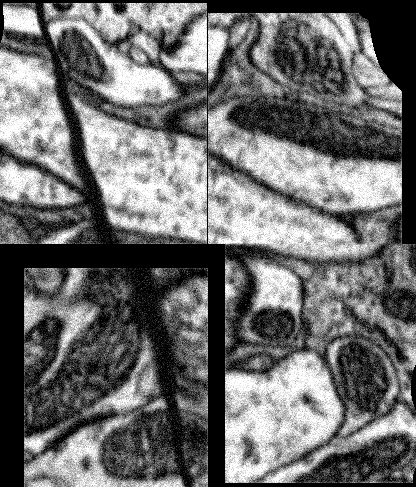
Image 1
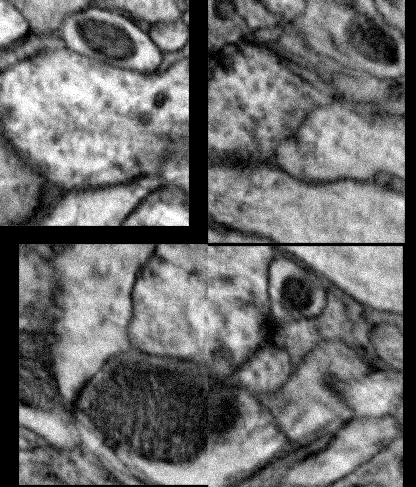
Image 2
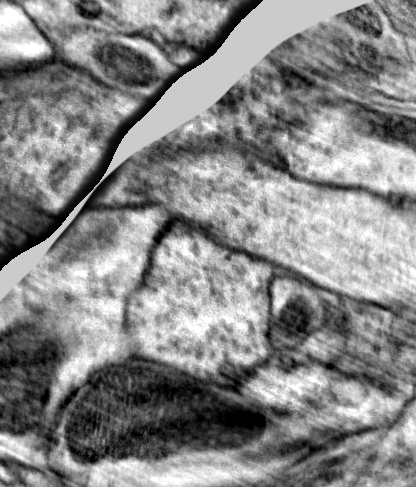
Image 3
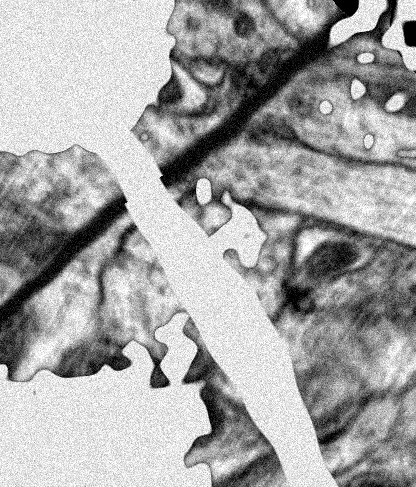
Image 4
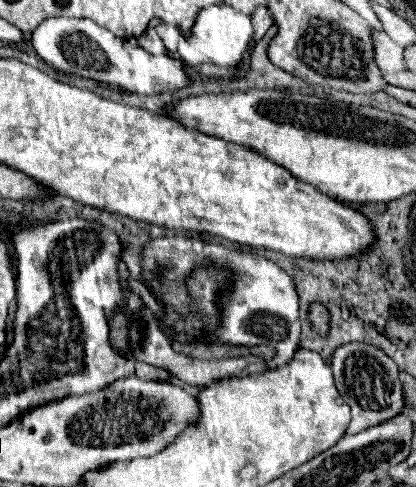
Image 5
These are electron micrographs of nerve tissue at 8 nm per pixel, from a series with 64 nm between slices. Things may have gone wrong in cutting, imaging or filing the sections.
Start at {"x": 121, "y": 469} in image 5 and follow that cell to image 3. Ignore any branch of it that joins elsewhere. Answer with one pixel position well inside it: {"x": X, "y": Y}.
{"x": 301, "y": 401}

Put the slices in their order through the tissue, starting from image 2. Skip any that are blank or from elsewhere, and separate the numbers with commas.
2, 4, 3, 1, 5

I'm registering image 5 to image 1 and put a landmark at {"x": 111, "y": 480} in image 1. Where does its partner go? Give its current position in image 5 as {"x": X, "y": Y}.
{"x": 75, "y": 453}

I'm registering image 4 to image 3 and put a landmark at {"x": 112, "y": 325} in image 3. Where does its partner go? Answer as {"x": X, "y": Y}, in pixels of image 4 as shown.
{"x": 92, "y": 301}

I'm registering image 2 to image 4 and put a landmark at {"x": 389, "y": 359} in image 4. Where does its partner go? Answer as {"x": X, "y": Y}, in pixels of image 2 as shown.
{"x": 357, "y": 399}

